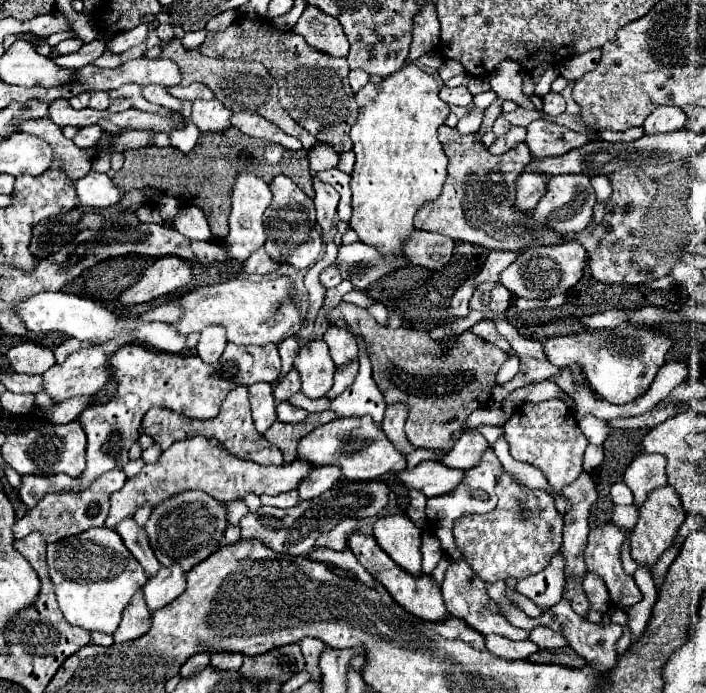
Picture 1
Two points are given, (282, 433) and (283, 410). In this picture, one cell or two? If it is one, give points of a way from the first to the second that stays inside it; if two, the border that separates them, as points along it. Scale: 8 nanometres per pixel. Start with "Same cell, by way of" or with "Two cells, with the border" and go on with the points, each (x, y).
Two cells, with the border (277, 421), (282, 421), (285, 423), (298, 423), (299, 421), (304, 421), (308, 417), (308, 413)

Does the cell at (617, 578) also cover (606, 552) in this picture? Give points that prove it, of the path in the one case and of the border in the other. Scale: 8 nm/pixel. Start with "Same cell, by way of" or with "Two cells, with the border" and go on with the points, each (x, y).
Same cell, by way of (612, 577)

